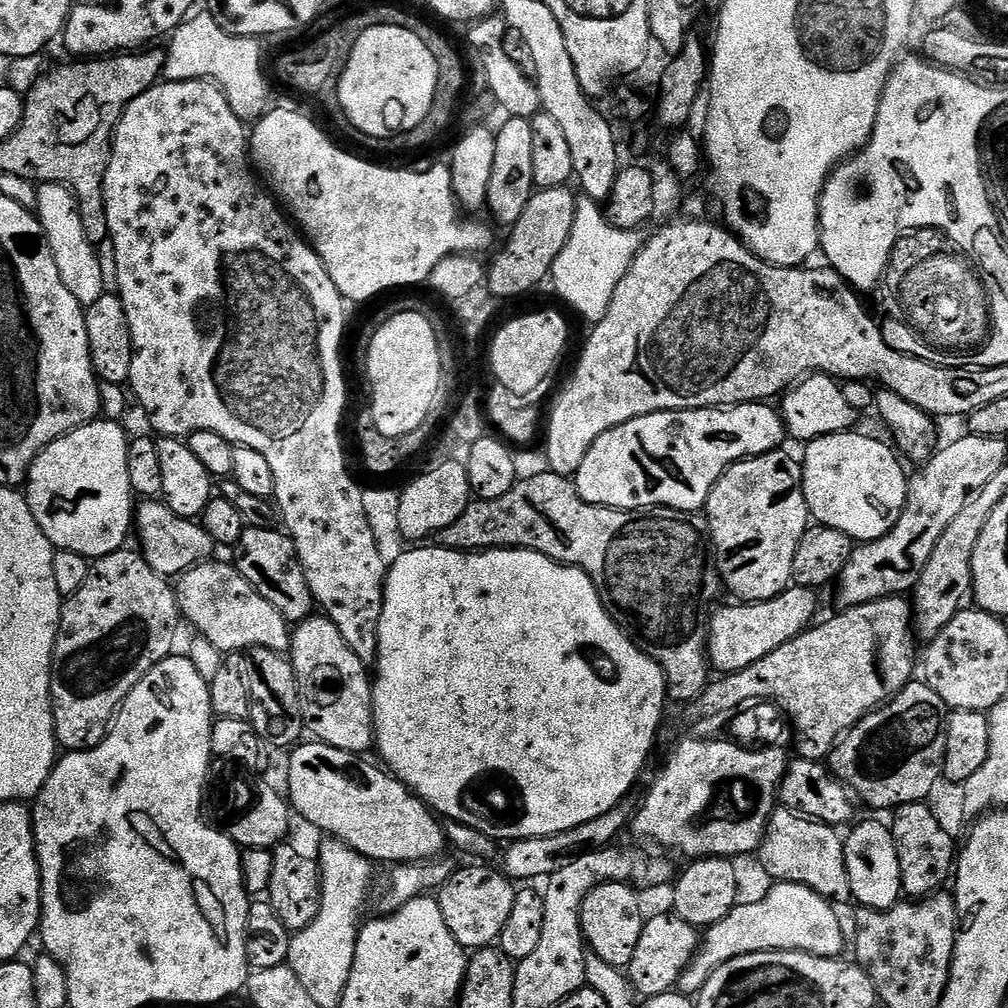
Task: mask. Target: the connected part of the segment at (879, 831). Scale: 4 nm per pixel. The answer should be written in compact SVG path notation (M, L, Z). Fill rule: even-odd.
M864 820L858 824L844 840L846 874L850 878L852 900L861 908L873 908L884 912L902 900L898 850L894 846L892 829L887 823L879 824L876 820Z

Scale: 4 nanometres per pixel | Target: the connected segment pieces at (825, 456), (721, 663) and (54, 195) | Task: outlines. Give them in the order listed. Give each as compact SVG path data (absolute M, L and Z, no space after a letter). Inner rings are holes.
M856 431L835 432L817 440L807 441L805 448L808 449L805 450L804 456L802 455L804 493L809 517L817 525L842 530L853 542L867 542L882 538L898 522L908 504L910 476L909 473L904 473L905 465L901 457L887 443L884 445L872 436L863 436Z
M789 586L782 594L769 600L753 604L732 602L729 608L713 611L708 622L706 655L709 665L715 671L717 668L717 673L731 674L746 670L746 666L754 666L754 662L766 658L766 654L774 654L778 646L786 646L786 642L813 627L817 619L816 596L813 589Z
M41 183L38 188L38 202L34 209L44 227L46 238L50 242L50 250L54 254L54 262L58 262L58 274L62 274L62 282L66 282L66 290L78 298L82 305L98 302L98 298L106 295L102 282L102 266L97 249L86 238L80 206L69 188L62 184Z

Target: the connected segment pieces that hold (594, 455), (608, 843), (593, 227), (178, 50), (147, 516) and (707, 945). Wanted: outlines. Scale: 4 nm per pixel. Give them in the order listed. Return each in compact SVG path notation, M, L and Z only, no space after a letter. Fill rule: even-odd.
M768 402L733 404L723 408L687 408L684 412L655 412L634 418L598 438L582 458L574 483L587 504L619 508L621 512L672 508L676 512L699 513L708 503L708 495L724 476L724 471L749 456L775 452L786 440L783 415Z
M625 798L618 806L614 806L602 818L594 818L594 822L582 822L574 830L566 830L562 834L553 836L535 836L529 840L518 840L511 845L512 848L504 856L502 871L509 880L513 882L536 882L558 874L562 866L570 866L570 862L587 860L595 857L605 848L611 849L617 843L620 831L627 829L631 825L634 815L634 804L631 799ZM616 840L616 841L615 841ZM524 880L524 881L520 881Z
M581 195L576 202L574 230L570 230L570 238L566 242L566 246L562 246L562 254L558 254L558 258L554 262L550 284L556 287L557 294L582 319L589 320L589 322L601 320L608 313L608 307L614 298L614 290L618 286L618 282L622 282L622 278L626 278L634 258L640 253L642 247L642 236L640 235L641 233L636 230L622 230L612 227L602 215L601 205L590 199L589 196Z
M211 14L193 15L184 21L170 37L172 45L166 48L164 62L164 76L168 80L210 80L217 84L226 94L230 102L230 110L245 124L252 124L269 111L268 104L268 80L264 77L264 64L260 61L259 39L251 36L235 36L230 34Z
M141 499L134 508L134 536L140 539L138 551L145 562L159 576L165 578L179 578L189 572L196 565L205 563L208 556L214 551L210 534L205 530L203 523L196 520L187 520L159 499Z
M779 882L773 883L771 885L773 888L765 894L761 900L752 900L749 904L744 904L744 902L737 903L734 910L730 910L730 914L726 914L726 918L722 918L722 922L718 922L712 928L707 929L703 933L702 939L699 941L699 951L692 959L692 963L688 965L688 968L685 969L684 973L680 976L680 981L678 983L678 988L681 993L684 994L696 994L699 993L700 989L704 987L706 981L714 974L714 970L718 970L726 962L730 962L734 958L739 956L745 956L746 954L754 954L755 952L809 952L815 956L830 956L833 958L839 957L840 952L844 948L844 928L840 925L840 916L835 912L833 901L825 900L824 897L819 896L814 890L810 890L806 886L801 884L781 884Z

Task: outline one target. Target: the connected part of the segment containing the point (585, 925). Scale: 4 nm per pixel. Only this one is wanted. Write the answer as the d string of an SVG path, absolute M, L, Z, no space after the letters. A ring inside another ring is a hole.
M631 883L623 884L599 884L590 894L586 894L586 902L582 902L580 911L580 929L584 931L584 943L604 964L609 964L609 969L624 970L627 969L631 958L634 956L634 950L637 949L638 940L642 936L646 921L646 913L640 909L640 900L636 897L637 889Z

